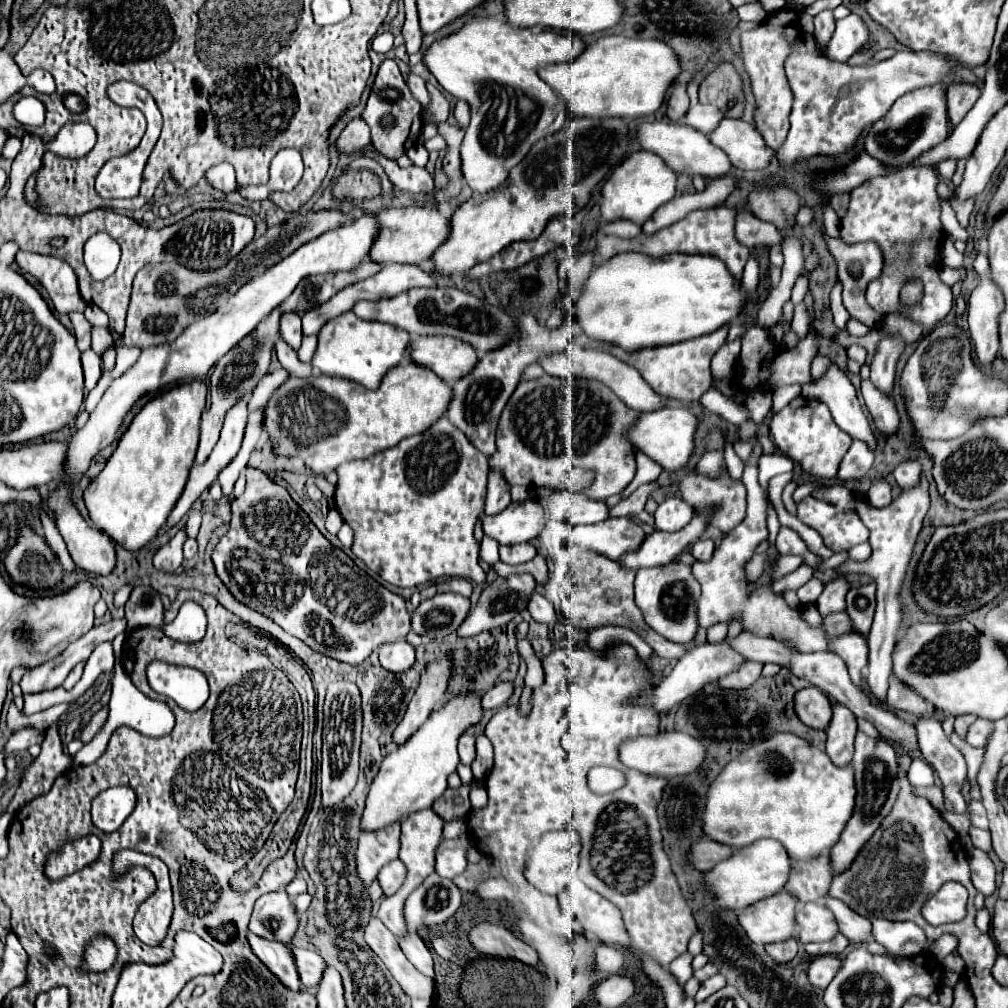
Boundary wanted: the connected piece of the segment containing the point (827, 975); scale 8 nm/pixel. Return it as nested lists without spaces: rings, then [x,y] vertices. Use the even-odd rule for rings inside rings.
[[[819,956],[811,962],[809,966],[809,982],[817,988],[827,988],[827,984],[831,984],[831,980],[835,978],[835,972],[839,970],[839,964],[843,960],[839,956]]]

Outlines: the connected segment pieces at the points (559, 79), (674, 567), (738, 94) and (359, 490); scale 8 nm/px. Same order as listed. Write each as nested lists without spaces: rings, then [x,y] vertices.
[[[603,36],[589,44],[577,60],[569,64],[551,64],[539,72],[541,78],[561,96],[573,116],[619,116],[635,120],[661,108],[669,86],[681,74],[681,64],[673,48],[661,40]]]
[[[673,560],[667,566],[641,568],[635,578],[635,602],[643,612],[649,628],[675,644],[689,644],[697,634],[697,602],[701,596],[699,582],[691,576],[691,564]]]
[[[723,62],[719,64],[699,88],[699,102],[701,104],[715,104],[719,106],[729,118],[741,118],[743,114],[743,84],[733,68],[733,64]]]
[[[447,416],[437,420],[423,434],[403,438],[389,450],[377,452],[365,460],[341,464],[337,468],[339,482],[335,488],[335,504],[343,520],[355,532],[353,554],[385,582],[401,588],[435,582],[443,576],[463,576],[483,584],[485,572],[479,566],[479,542],[473,536],[473,526],[485,506],[487,474],[487,456],[483,456]]]

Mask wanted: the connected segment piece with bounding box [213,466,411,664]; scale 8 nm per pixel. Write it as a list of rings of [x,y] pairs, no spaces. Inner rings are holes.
[[[251,466],[245,468],[245,476],[245,492],[231,502],[229,532],[221,538],[213,552],[217,574],[231,590],[231,594],[239,602],[269,616],[285,632],[301,638],[313,650],[347,664],[363,662],[373,650],[377,650],[387,640],[395,642],[405,638],[411,630],[405,600],[389,592],[365,570],[361,570],[343,550],[335,548],[329,540],[325,540],[325,536],[317,530],[311,518],[289,496],[287,488],[279,486],[265,472]]]

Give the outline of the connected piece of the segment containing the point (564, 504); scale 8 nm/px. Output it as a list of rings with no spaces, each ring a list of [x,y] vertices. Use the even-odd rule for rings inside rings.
[[[557,492],[551,498],[539,498],[553,520],[569,522],[571,526],[579,524],[593,524],[609,518],[609,508],[603,500],[591,500],[583,494],[573,492]]]

